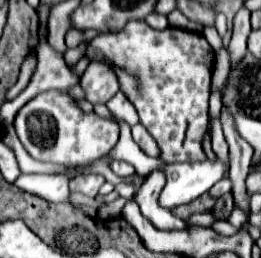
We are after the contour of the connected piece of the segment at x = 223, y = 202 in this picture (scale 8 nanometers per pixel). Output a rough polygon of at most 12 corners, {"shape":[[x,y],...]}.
{"shape":[[224,194],[214,204],[212,214],[228,220],[234,208],[232,196]]}

